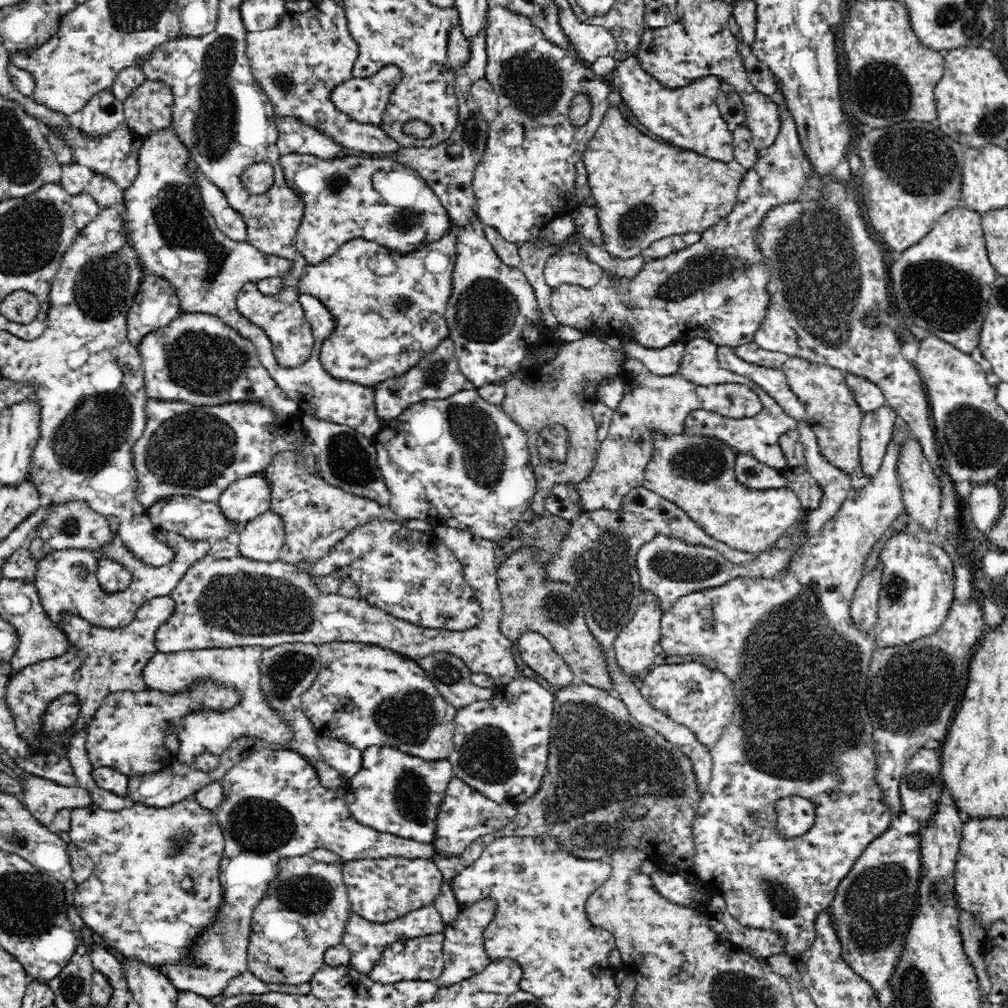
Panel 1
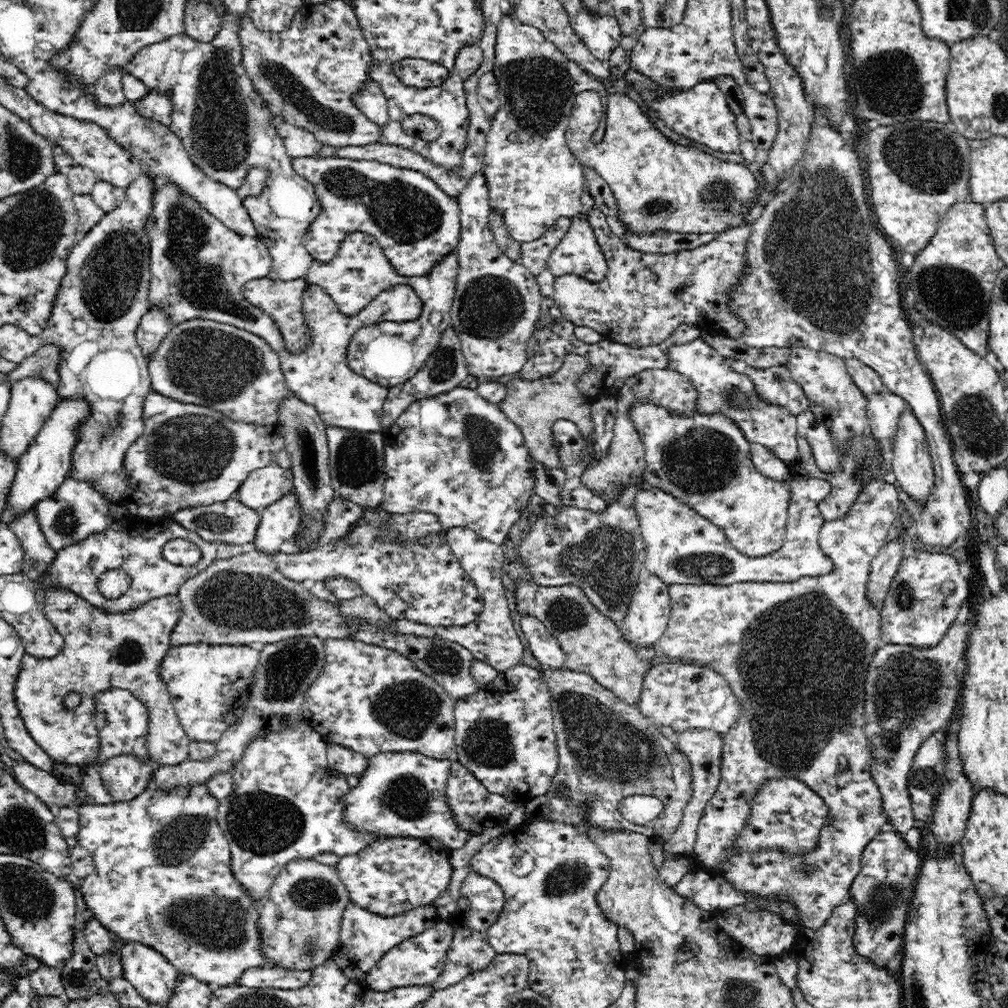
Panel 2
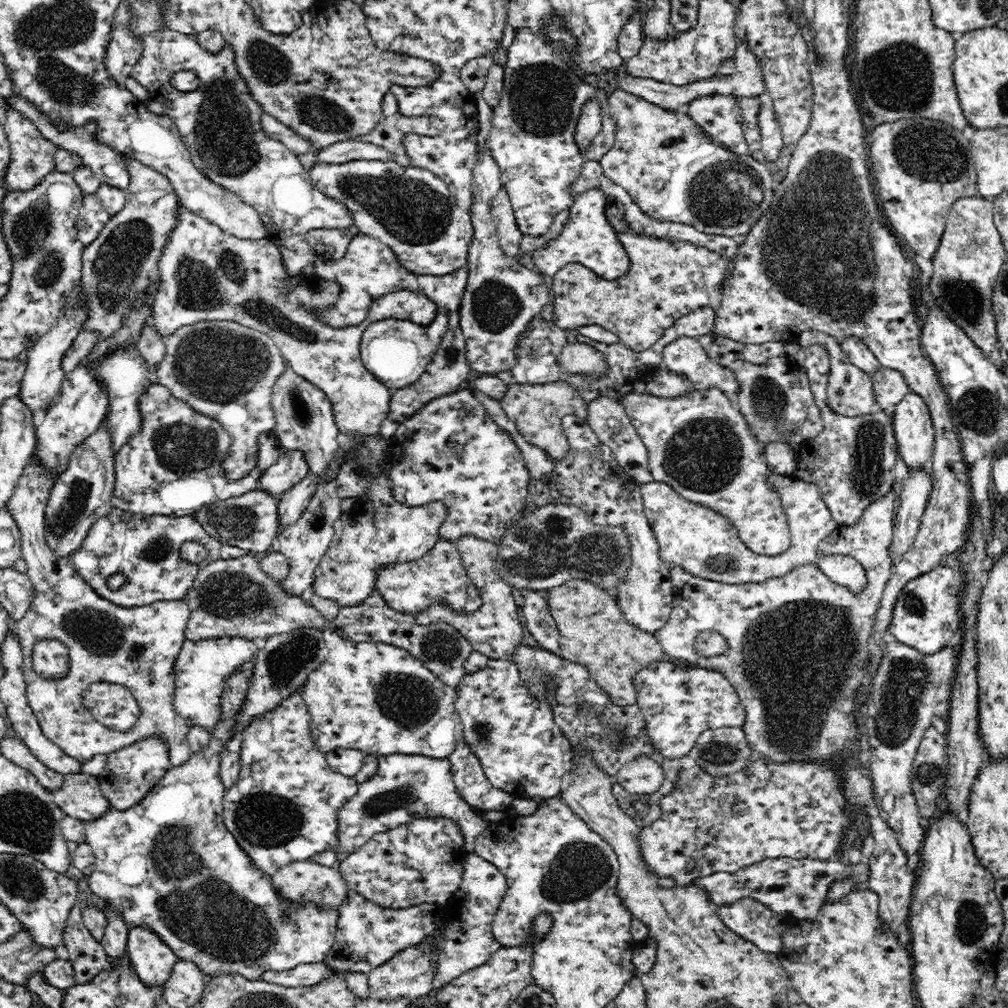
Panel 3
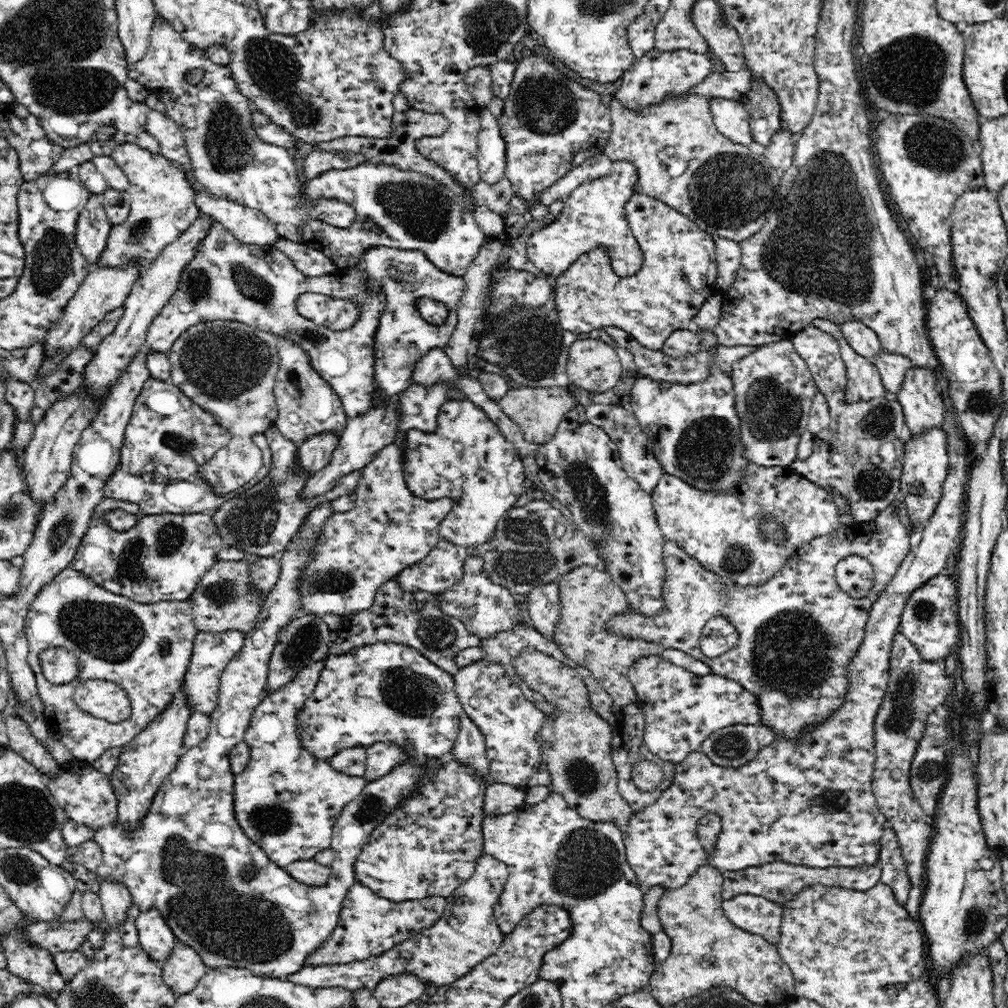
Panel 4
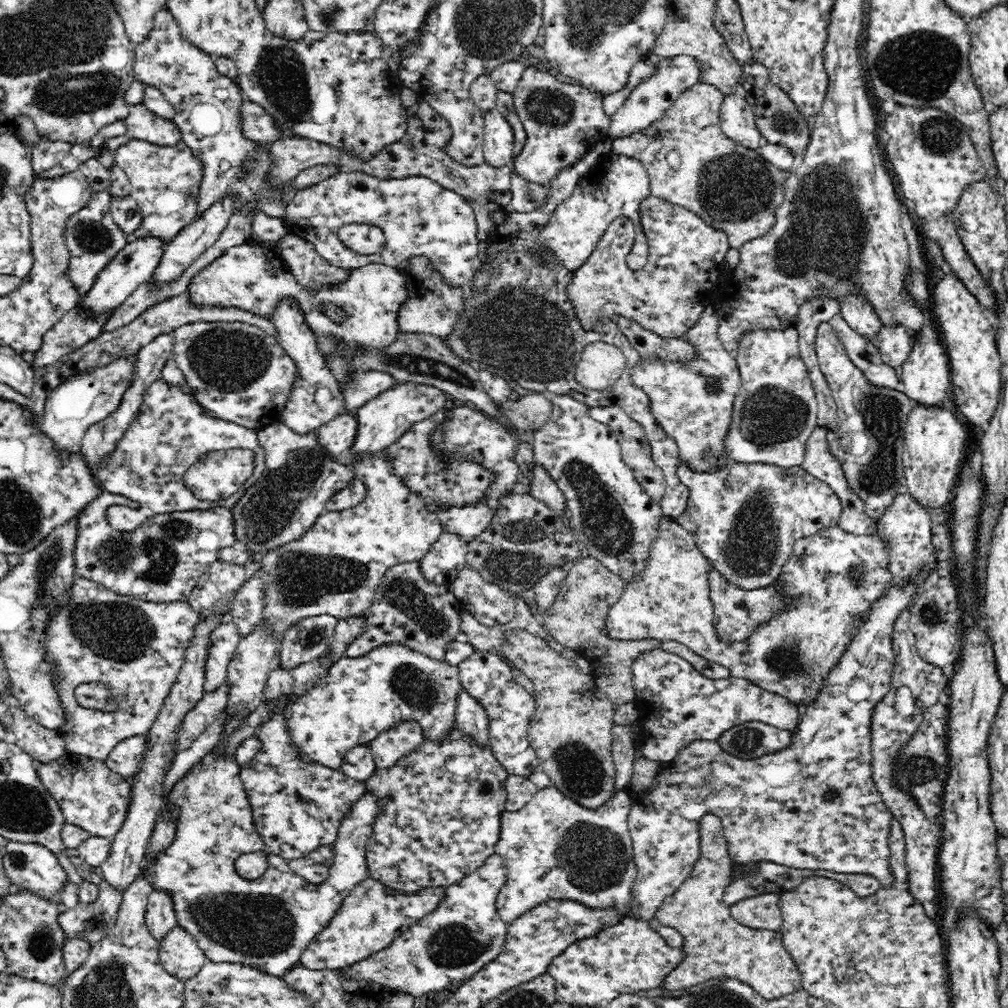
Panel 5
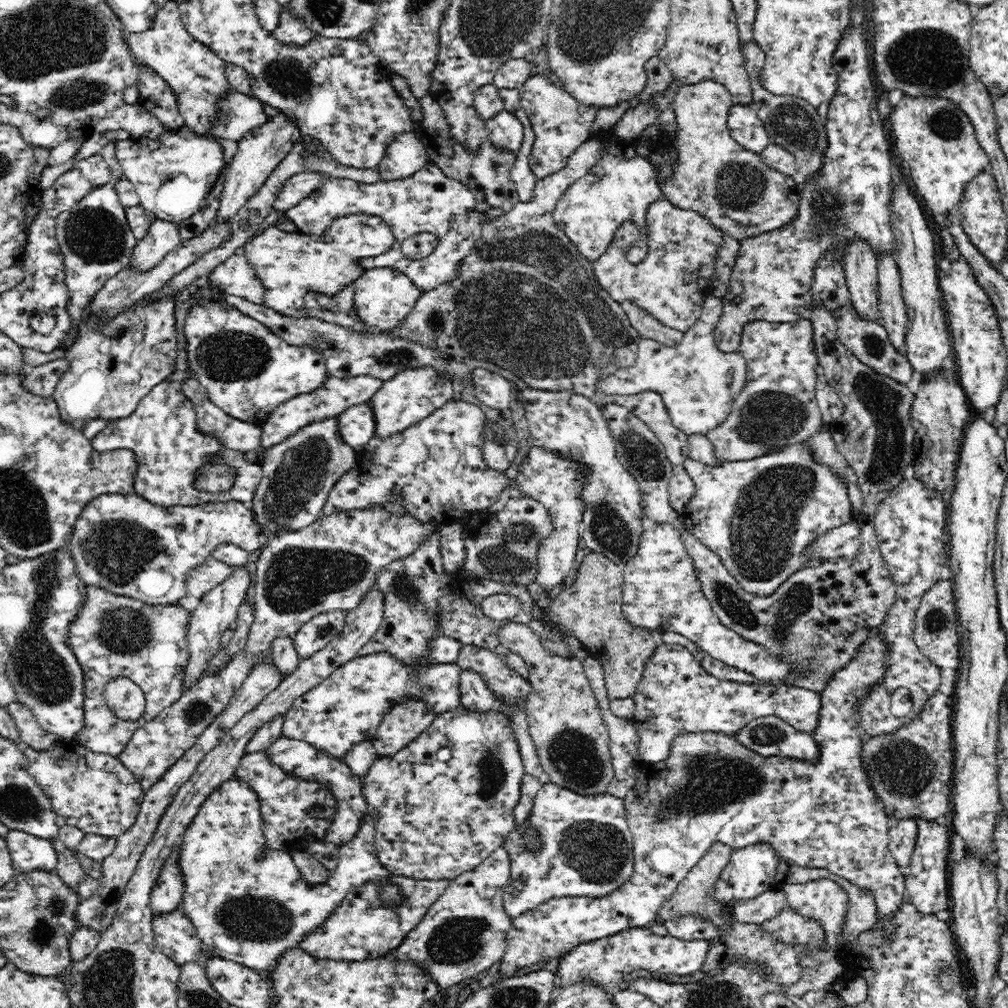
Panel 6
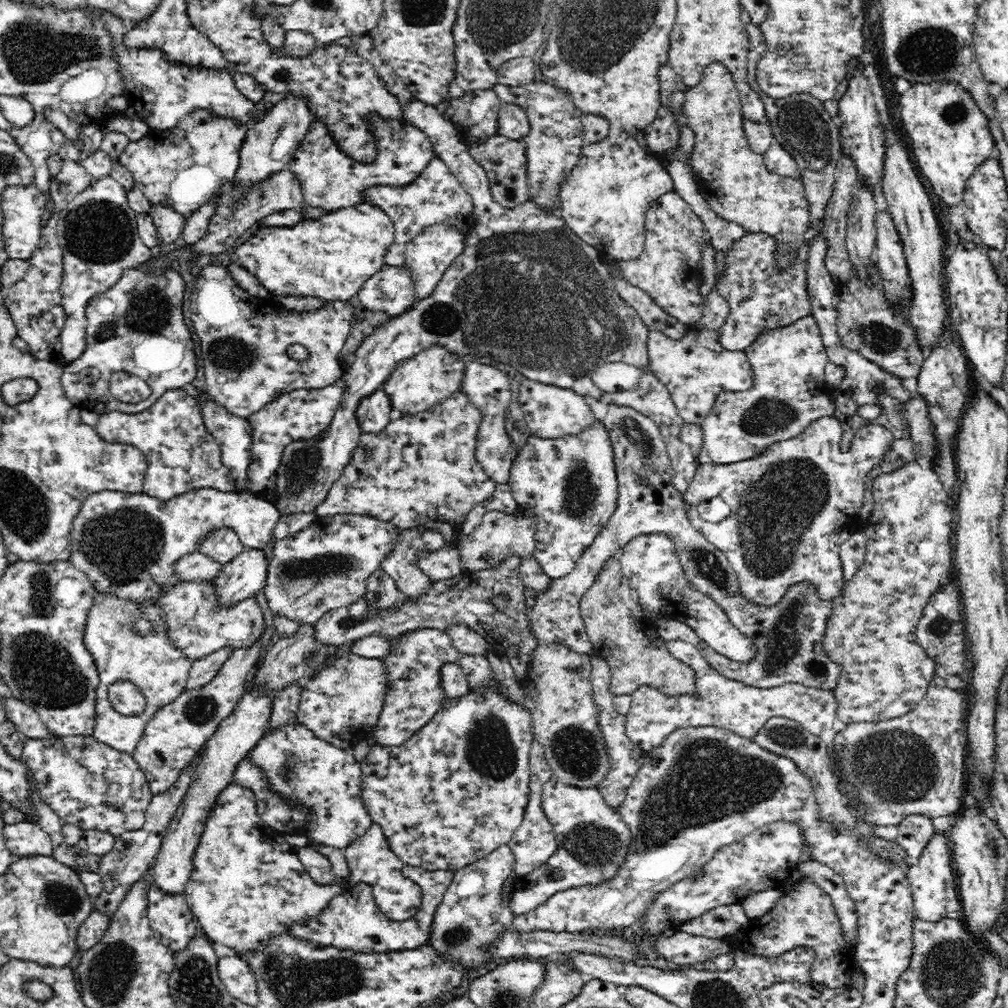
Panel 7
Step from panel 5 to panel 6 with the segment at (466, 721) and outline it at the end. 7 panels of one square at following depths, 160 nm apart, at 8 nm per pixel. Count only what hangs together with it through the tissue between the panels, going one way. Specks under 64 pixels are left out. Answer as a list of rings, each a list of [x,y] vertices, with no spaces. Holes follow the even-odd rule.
[[[464,668],[460,673],[461,703],[474,711],[487,712],[496,706],[494,691],[490,689],[486,677],[471,668]]]

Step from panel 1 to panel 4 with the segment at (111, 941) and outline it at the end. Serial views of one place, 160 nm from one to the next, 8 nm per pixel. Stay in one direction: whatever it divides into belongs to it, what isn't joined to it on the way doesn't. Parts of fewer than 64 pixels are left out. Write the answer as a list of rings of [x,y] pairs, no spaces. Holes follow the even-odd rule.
[[[328,503],[313,510],[303,526],[306,530],[300,531],[285,551],[279,581],[268,598],[263,600],[254,626],[245,633],[242,648],[223,670],[217,706],[211,713],[209,736],[200,745],[188,749],[178,761],[174,772],[167,776],[166,782],[154,797],[143,827],[130,837],[122,827],[110,825],[97,830],[93,838],[103,852],[103,861],[97,870],[98,877],[101,879],[109,876],[125,882],[133,902],[141,911],[157,906],[177,938],[194,948],[208,968],[238,966],[248,968],[258,976],[279,979],[288,978],[299,971],[308,954],[318,948],[334,930],[347,892],[358,882],[355,862],[369,841],[371,832],[395,808],[398,800],[402,800],[402,796],[408,796],[412,792],[416,784],[419,758],[397,766],[389,775],[369,782],[364,792],[346,805],[338,816],[331,836],[330,848],[336,852],[336,861],[331,865],[334,871],[323,885],[306,884],[292,876],[284,867],[278,866],[238,823],[238,810],[233,795],[236,774],[230,764],[230,752],[244,741],[245,732],[266,692],[270,659],[280,631],[297,617],[299,610],[296,578],[298,568],[306,562],[302,551],[302,546],[306,544],[304,538],[310,540],[316,534],[316,528],[320,528],[326,516],[331,513]],[[245,869],[255,870],[255,877],[243,881],[241,875]]]

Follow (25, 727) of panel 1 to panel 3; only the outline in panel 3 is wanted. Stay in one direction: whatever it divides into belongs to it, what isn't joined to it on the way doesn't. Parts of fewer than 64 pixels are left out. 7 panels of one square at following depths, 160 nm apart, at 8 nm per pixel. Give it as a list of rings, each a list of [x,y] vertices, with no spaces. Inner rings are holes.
[[[39,439],[32,456],[28,458],[26,466],[22,468],[22,474],[18,478],[16,488],[11,499],[7,502],[10,512],[19,524],[22,533],[22,557],[27,562],[27,577],[32,583],[32,600],[30,606],[24,612],[24,616],[17,622],[16,637],[19,640],[23,654],[21,666],[26,684],[26,695],[30,701],[30,707],[34,709],[44,734],[58,744],[68,755],[84,762],[101,753],[112,753],[130,746],[135,741],[148,737],[148,734],[161,732],[168,737],[170,751],[172,751],[171,763],[173,765],[184,764],[191,756],[187,744],[188,724],[181,719],[175,709],[174,699],[176,694],[175,666],[178,655],[186,642],[186,627],[190,620],[191,610],[184,600],[161,600],[149,605],[126,607],[100,596],[94,587],[84,580],[84,577],[74,570],[68,559],[57,557],[50,550],[45,539],[46,507],[55,484],[60,480],[62,470],[57,466],[51,468],[42,460],[39,454]],[[42,641],[62,641],[69,648],[71,667],[69,675],[58,682],[44,680],[37,676],[32,664],[33,648]],[[94,682],[110,682],[120,684],[131,691],[132,697],[137,700],[140,716],[130,730],[114,730],[105,724],[98,723],[85,710],[82,703],[84,690]]]

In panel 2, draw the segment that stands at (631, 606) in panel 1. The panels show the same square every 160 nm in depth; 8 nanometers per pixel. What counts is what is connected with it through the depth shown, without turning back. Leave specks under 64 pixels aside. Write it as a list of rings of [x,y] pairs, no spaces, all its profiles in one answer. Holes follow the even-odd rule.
[[[628,485],[621,499],[610,503],[605,511],[563,505],[556,516],[550,510],[544,514],[550,518],[533,522],[520,546],[520,558],[534,578],[532,581],[543,587],[579,586],[598,612],[618,624],[626,616],[645,564],[645,546],[634,507],[637,487]]]

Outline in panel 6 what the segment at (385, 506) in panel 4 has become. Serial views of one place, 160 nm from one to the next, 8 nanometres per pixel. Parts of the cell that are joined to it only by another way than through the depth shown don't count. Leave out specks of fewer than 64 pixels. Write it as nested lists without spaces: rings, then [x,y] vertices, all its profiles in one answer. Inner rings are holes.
[[[344,511],[341,513],[336,513],[335,515],[330,516],[320,516],[318,520],[310,524],[306,524],[304,528],[298,528],[294,530],[288,530],[286,532],[281,532],[273,535],[269,538],[267,546],[261,549],[261,555],[257,561],[257,570],[255,580],[255,607],[253,607],[253,617],[254,620],[250,625],[248,630],[248,636],[244,646],[232,657],[232,660],[225,664],[225,667],[222,670],[219,670],[216,674],[212,676],[207,676],[206,678],[201,678],[200,681],[197,681],[196,684],[192,684],[191,687],[188,687],[185,692],[182,694],[182,697],[174,702],[171,706],[168,706],[166,709],[163,709],[158,716],[156,716],[150,723],[144,724],[142,728],[139,728],[134,733],[134,738],[130,740],[126,752],[122,752],[122,755],[119,757],[124,761],[124,764],[137,776],[138,782],[141,782],[144,792],[148,792],[155,784],[158,784],[162,777],[178,760],[184,757],[184,754],[198,742],[198,738],[202,736],[201,734],[207,729],[207,726],[210,726],[210,723],[214,722],[216,718],[226,710],[226,706],[230,704],[230,699],[234,697],[234,694],[238,691],[238,688],[241,688],[245,679],[250,675],[250,671],[263,659],[263,657],[270,652],[271,642],[276,638],[276,636],[284,636],[284,634],[297,633],[302,626],[304,626],[313,616],[316,616],[320,612],[326,612],[334,609],[346,609],[351,610],[353,608],[358,608],[359,601],[362,600],[362,596],[370,590],[372,584],[377,584],[377,574],[380,568],[384,568],[386,564],[398,560],[414,552],[422,540],[422,536],[426,532],[431,532],[431,528],[428,525],[424,525],[412,517],[398,517],[396,515],[390,515],[386,511]]]

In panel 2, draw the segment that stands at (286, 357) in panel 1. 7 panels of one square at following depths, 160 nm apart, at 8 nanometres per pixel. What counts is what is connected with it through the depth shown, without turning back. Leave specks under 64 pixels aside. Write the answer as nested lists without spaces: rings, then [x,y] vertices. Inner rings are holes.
[[[270,278],[249,280],[241,290],[242,296],[249,300],[250,304],[263,308],[269,312],[277,327],[282,328],[282,337],[286,337],[286,347],[293,348],[293,352],[302,352],[307,345],[311,344],[311,333],[304,311],[302,311],[302,294],[306,290],[307,282],[304,279],[296,280],[270,280]]]

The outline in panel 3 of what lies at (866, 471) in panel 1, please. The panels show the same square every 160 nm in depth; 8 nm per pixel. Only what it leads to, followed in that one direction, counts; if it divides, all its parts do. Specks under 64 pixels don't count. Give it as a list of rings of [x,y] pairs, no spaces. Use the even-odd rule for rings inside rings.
[[[884,365],[872,370],[872,373],[876,400],[886,411],[894,409],[894,405],[908,392],[906,375],[897,368]]]

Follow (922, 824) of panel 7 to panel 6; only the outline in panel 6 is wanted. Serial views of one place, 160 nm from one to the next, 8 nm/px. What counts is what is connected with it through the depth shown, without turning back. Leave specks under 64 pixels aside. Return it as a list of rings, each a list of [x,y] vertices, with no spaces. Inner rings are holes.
[[[915,818],[900,820],[895,828],[889,830],[890,852],[900,867],[907,867],[912,862],[918,835],[918,820]]]

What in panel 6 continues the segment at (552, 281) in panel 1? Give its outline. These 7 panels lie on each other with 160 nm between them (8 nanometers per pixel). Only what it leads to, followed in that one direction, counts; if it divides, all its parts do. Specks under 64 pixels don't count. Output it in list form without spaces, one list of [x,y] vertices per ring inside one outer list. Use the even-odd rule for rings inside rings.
[[[615,127],[612,130],[608,130],[608,132],[602,136],[602,150],[600,150],[597,164],[594,164],[582,178],[578,178],[578,180],[572,182],[557,202],[553,216],[558,222],[558,227],[566,232],[566,235],[570,237],[570,240],[581,250],[581,253],[592,261],[602,258],[602,254],[612,246],[614,238],[616,238],[616,234],[618,234],[618,230],[620,230],[622,224],[626,224],[626,222],[634,224],[638,231],[640,231],[640,236],[638,236],[638,240],[626,250],[624,256],[626,260],[633,264],[645,260],[646,252],[648,252],[646,216],[650,204],[662,198],[663,190],[653,163],[637,152],[637,148],[640,145],[641,143],[638,143],[638,136],[628,140],[623,136],[619,136],[619,134],[615,132]]]

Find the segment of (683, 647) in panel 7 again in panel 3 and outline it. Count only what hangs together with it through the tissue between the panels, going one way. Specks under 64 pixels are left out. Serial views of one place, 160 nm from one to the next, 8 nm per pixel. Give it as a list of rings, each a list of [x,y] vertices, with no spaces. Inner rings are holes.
[[[656,660],[634,674],[633,684],[637,704],[644,713],[647,740],[658,755],[670,760],[690,755],[703,732],[743,727],[748,719],[738,691],[718,671]]]

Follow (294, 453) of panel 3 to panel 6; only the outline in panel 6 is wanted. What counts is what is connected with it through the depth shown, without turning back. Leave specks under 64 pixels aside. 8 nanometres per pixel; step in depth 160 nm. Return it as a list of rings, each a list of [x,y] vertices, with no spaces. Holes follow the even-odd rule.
[[[370,400],[358,402],[339,414],[339,427],[344,440],[360,448],[377,435],[377,420]]]

